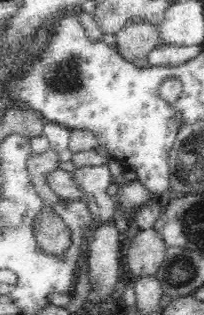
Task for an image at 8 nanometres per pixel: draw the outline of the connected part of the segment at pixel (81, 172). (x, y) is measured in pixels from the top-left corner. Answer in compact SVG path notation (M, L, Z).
M107 164L76 168L72 175L78 183L78 189L84 195L84 203L96 223L113 222L117 209L114 198L106 193L106 188L114 182Z

